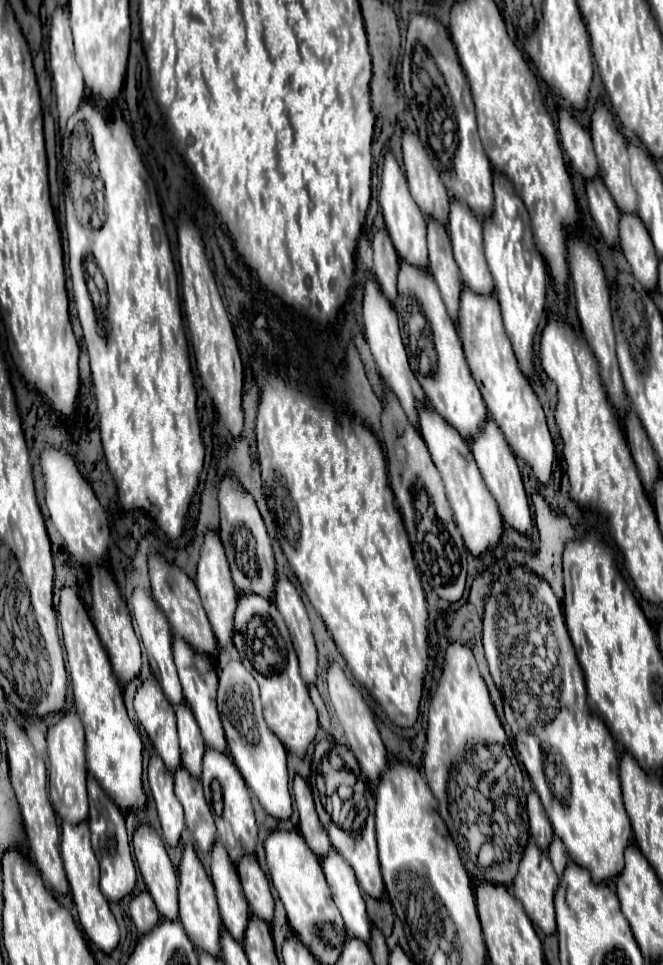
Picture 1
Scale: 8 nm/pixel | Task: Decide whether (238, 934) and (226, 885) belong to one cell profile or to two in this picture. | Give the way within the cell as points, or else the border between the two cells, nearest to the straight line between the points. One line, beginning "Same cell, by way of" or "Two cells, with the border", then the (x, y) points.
Same cell, by way of (223, 897)

